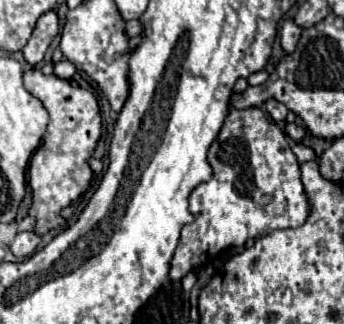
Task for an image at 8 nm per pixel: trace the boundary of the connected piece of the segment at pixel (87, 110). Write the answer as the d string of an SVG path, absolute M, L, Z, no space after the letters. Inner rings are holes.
M32 67L24 73L24 87L42 101L50 115L42 145L32 155L28 167L28 185L32 197L28 215L36 219L34 231L42 237L66 223L62 209L76 201L90 187L92 169L88 159L94 157L94 149L102 135L102 115L96 97L88 89L74 87L56 75L44 75L38 67Z

